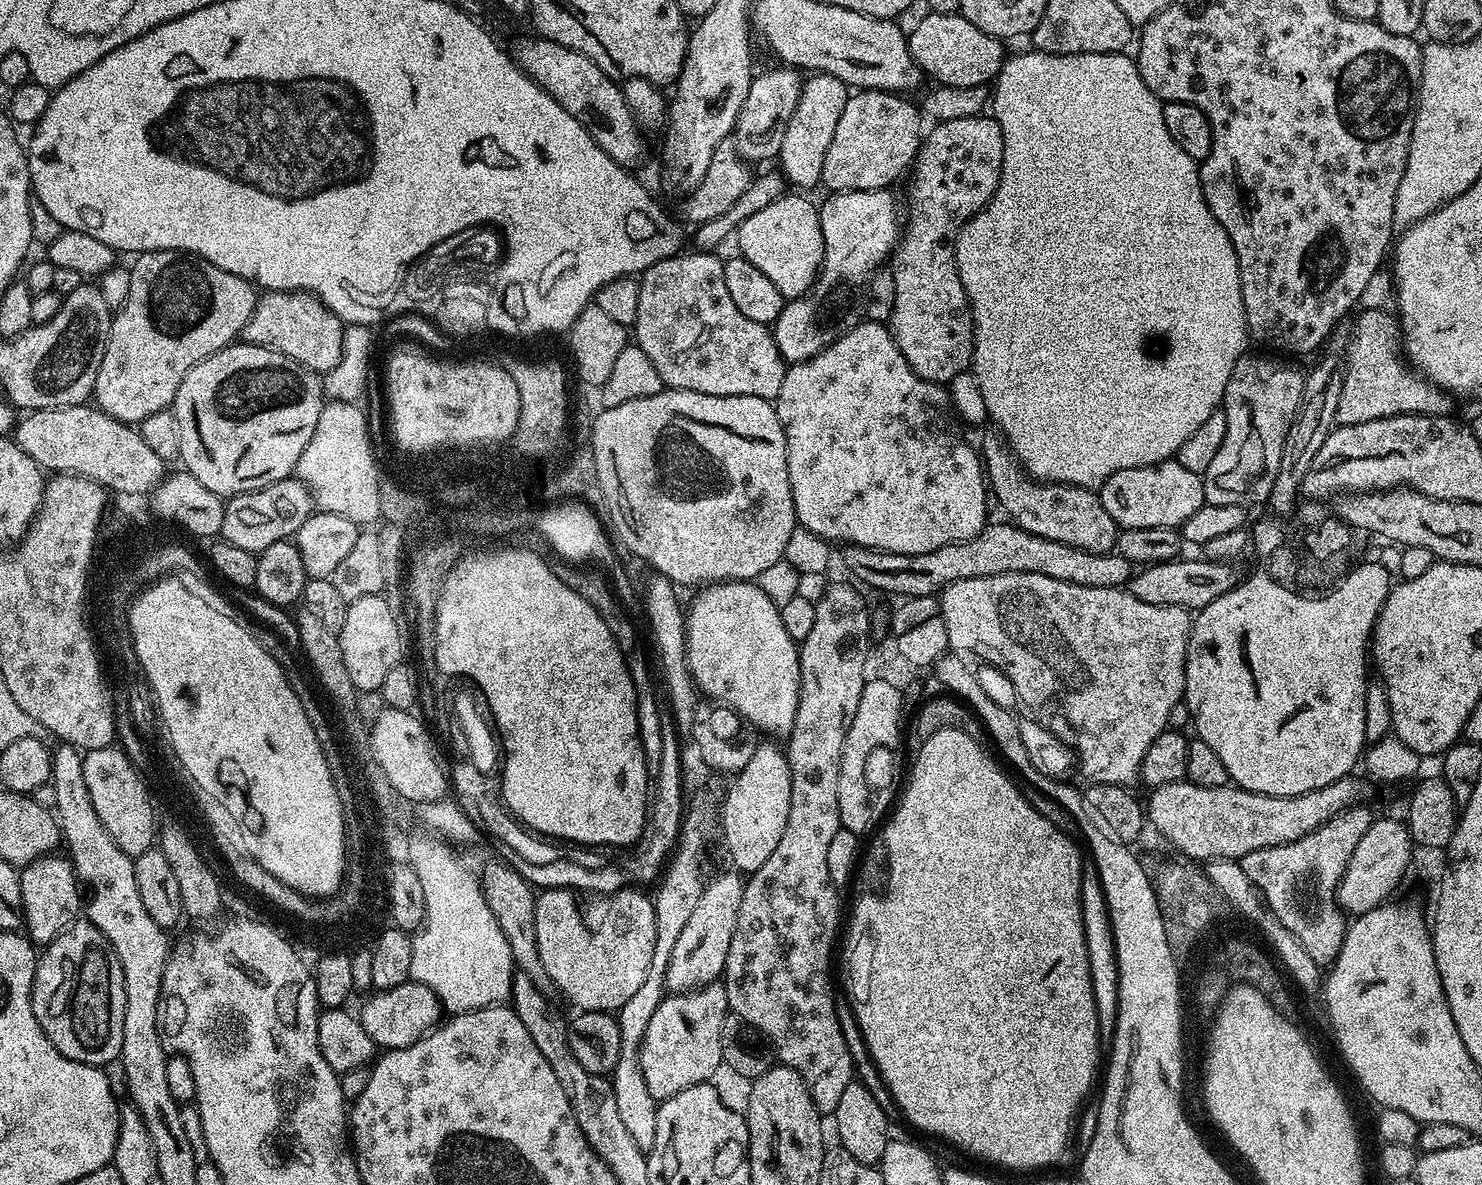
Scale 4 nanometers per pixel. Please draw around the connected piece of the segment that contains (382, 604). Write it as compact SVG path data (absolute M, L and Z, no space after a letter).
M379 595L351 601L346 610L346 622L342 622L338 633L342 646L342 659L346 661L346 671L349 672L350 682L354 682L357 693L380 691L382 682L386 679L386 674L395 664L399 664L405 659L404 640L400 637L400 624L396 621L391 606L384 599L383 595Z

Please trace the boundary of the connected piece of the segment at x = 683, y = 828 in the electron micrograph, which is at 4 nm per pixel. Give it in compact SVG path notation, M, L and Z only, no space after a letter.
M700 788L696 793L691 793L690 799L686 804L683 821L680 825L680 838L676 841L676 847L655 885L654 899L654 958L650 958L650 970L646 970L646 979L642 986L638 986L638 991L626 1001L625 1004L615 1013L618 1022L618 1034L620 1035L620 1057L612 1068L610 1079L614 1086L614 1099L618 1105L618 1111L622 1117L622 1123L626 1125L626 1130L634 1137L634 1142L645 1150L651 1150L654 1146L654 1138L658 1134L658 1114L656 1113L658 1102L650 1094L650 1086L646 1086L646 1078L642 1078L642 1066L640 1065L640 1047L642 1038L646 1034L646 1026L650 1026L650 1017L654 1010L663 1002L666 995L666 966L670 962L670 954L674 954L674 945L677 944L682 930L686 927L686 921L695 910L698 898L702 898L702 890L706 883L704 876L704 859L708 856L708 847L712 844L712 835L718 832L718 796L715 796L708 788Z

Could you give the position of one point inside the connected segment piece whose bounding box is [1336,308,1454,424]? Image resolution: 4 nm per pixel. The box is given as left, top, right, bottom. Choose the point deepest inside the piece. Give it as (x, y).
(1379, 382)

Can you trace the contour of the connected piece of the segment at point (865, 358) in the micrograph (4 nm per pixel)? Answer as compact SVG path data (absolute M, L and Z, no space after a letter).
M865 319L846 334L842 334L842 338L826 346L826 350L822 350L814 358L785 367L782 390L778 390L774 407L778 414L778 422L782 422L782 434L786 434L786 466L797 525L818 534L823 540L848 540L844 542L857 548L873 548L879 552L894 554L930 554L930 550L938 550L947 544L957 544L974 538L989 519L990 492L986 487L986 473L982 467L982 460L977 449L975 452L968 445L967 438L960 433L961 425L954 415L947 387L914 374L914 370L910 370L910 362L902 358L902 350L898 350L891 331L885 325Z

